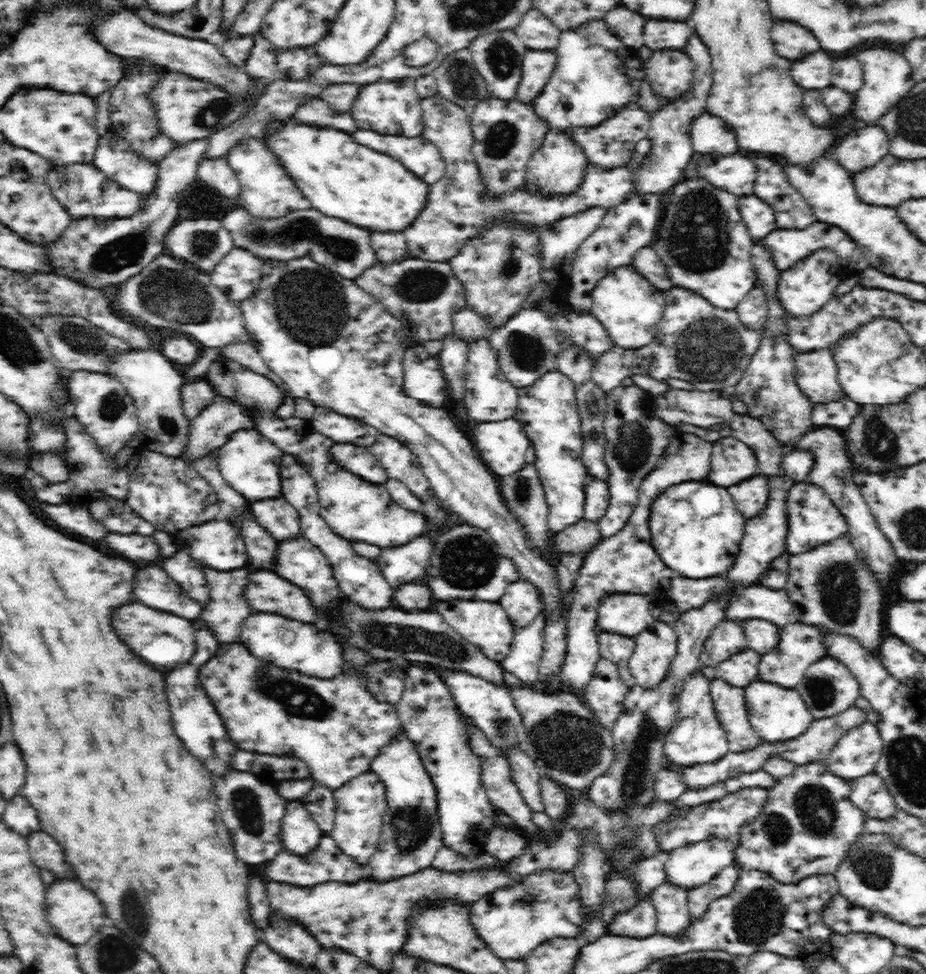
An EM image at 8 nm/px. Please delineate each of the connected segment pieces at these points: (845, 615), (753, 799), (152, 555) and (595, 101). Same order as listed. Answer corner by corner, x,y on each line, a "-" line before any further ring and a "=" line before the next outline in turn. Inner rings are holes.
849,533
819,544
808,552
787,557
791,572
785,590
797,621
847,633
876,652
882,642
885,623
882,589
877,573
872,571
866,559
860,558
=
745,788
742,791
724,795
718,800
699,805
684,805
676,808
676,812
669,812
668,816
658,821
651,828
651,834
656,839
660,854
664,855
698,841
710,840
712,837
730,839
738,844
739,826
751,821
761,811
766,797
767,789
=
108,534
104,540
112,550
130,558
130,560
160,560
160,544
152,536
142,534
=
596,20
576,30
561,32
556,54
556,68
531,104
552,130
562,132
574,126
597,126
622,105
639,100
642,80
630,76
636,72
634,66
626,66
626,62
630,62
628,58
636,58
637,50
624,46
608,30
606,22

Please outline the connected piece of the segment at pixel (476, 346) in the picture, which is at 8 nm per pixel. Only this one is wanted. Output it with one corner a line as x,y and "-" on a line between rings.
487,339
469,343
466,364
466,386
464,392
464,410
478,422
496,422
513,417
519,403
519,388
507,380
500,371
495,352

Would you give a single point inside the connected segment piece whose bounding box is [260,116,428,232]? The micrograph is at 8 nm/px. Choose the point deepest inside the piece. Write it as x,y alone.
340,177

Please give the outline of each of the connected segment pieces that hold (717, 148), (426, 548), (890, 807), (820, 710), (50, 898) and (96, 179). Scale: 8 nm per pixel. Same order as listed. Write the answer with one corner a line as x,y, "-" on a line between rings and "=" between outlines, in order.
710,112
696,115
690,124
690,141
695,152
699,154
728,156
741,151
737,146
732,128
=
422,534
399,547
382,547
380,554
374,561
388,584
396,588
406,584
406,582
423,581
426,567
430,564
430,558
434,551
435,537
430,538
428,534
=
875,772
850,781
851,799
862,810
866,819
890,820
898,814
898,805
884,783
884,777
=
827,655
808,666
796,690
816,720
830,718
844,712
846,708
856,704
856,698
862,694
859,680
852,674
848,665
=
55,879
54,882
47,884
47,905
48,921
54,927
54,932
72,944
88,942
95,932
105,925
106,912
102,902
80,882
=
80,162
51,168
46,177
52,194
68,209
72,218
95,216
103,219
124,219
142,210
146,195
128,190
101,172
93,162

